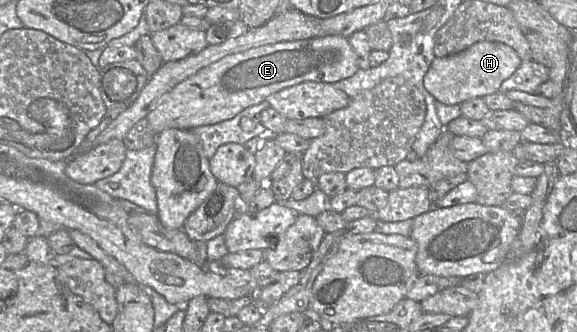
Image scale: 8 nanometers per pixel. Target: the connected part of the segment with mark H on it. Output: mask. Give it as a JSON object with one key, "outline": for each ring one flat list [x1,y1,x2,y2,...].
{"outline":[[480,41,460,53,435,57,423,83,438,102,445,105,461,104,472,98,499,92,501,83,517,70,521,62,522,59,511,46,501,42]]}

